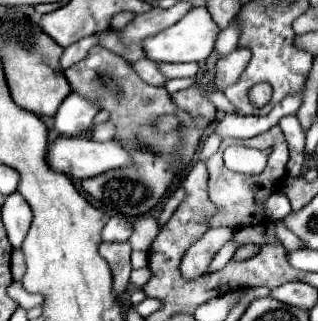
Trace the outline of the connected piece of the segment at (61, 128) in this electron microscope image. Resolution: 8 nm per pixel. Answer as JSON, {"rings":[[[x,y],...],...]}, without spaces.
{"rings":[[[71,92],[59,106],[53,116],[53,128],[61,136],[81,136],[91,128],[93,116],[99,112],[99,106]]]}

